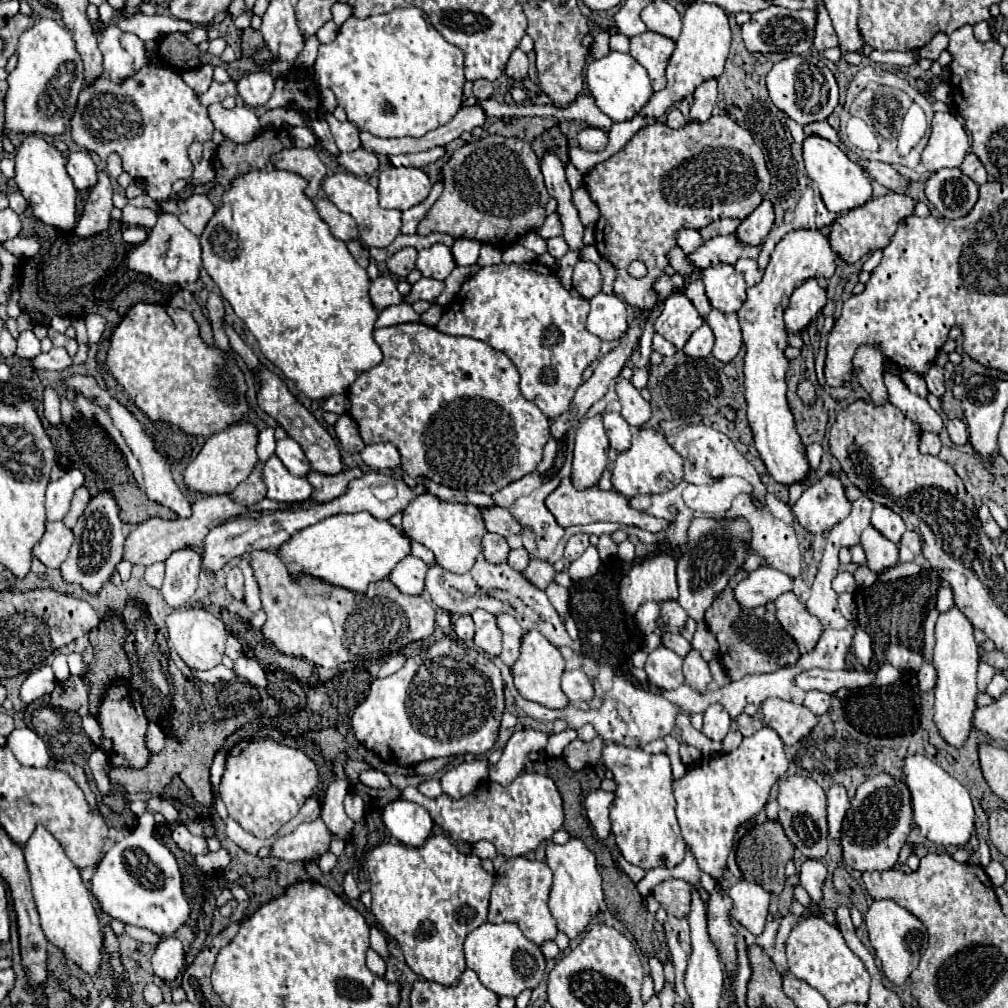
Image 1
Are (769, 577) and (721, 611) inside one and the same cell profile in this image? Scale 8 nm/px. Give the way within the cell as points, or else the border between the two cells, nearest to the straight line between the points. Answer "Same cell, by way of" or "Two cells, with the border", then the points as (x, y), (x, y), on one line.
Two cells, with the border (751, 571), (750, 576), (742, 580), (734, 588), (734, 596), (740, 603), (740, 606), (750, 609), (763, 606), (771, 601), (774, 603)

